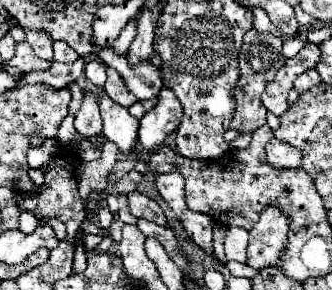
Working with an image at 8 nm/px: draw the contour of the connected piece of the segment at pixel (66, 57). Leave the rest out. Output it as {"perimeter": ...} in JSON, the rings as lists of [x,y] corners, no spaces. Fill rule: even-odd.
{"perimeter":[[[57,41],[53,43],[53,51],[55,51],[55,59],[61,61],[61,63],[71,63],[71,61],[75,61],[79,57],[73,49],[69,49],[69,45],[57,43]]]}

